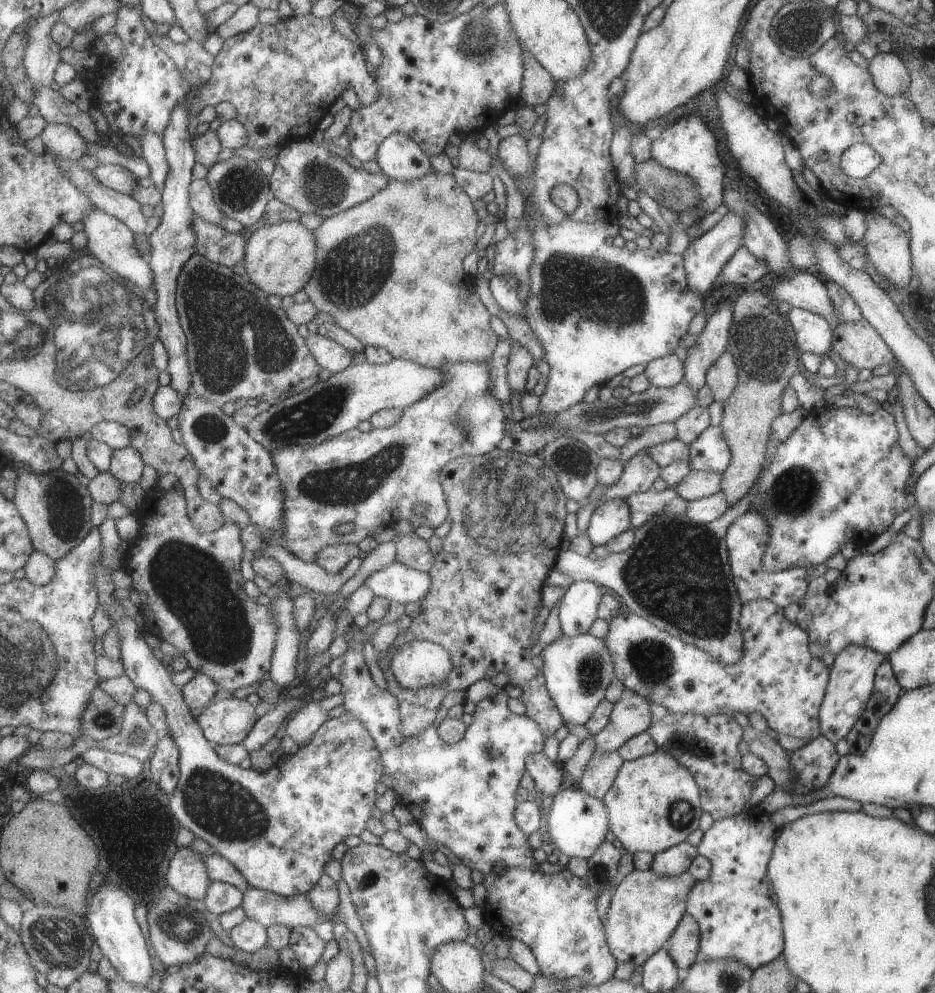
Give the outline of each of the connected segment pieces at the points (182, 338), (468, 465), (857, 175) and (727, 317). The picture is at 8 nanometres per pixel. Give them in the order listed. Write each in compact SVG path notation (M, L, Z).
M187 98L175 108L171 117L171 126L167 126L167 130L162 136L171 166L169 176L167 176L167 186L162 192L165 212L161 217L160 226L149 235L153 252L151 252L148 260L151 268L155 270L155 278L157 278L157 286L155 286L157 299L154 312L160 325L160 340L168 352L167 372L171 378L170 386L175 388L185 399L189 394L194 394L193 376L190 370L188 340L180 322L176 295L179 289L178 279L183 273L183 266L186 266L187 262L190 262L191 258L197 253L197 232L195 232L195 226L193 226L197 212L191 206L191 192L189 192L189 188L194 182L193 168L195 168L197 162L197 152L195 152L191 134L189 134L191 116L189 110L187 110Z
M500 447L483 456L465 455L447 462L441 470L441 482L449 497L449 524L452 529L443 539L442 551L436 554L435 566L430 573L433 586L420 602L423 610L414 618L411 628L395 638L393 651L413 640L430 641L443 646L451 654L453 670L449 680L439 688L410 690L400 686L390 671L385 672L383 662L382 673L387 681L387 689L399 703L401 734L404 738L411 738L429 728L447 694L467 691L479 680L506 674L510 682L522 690L525 715L539 724L546 739L551 738L565 724L548 690L545 670L533 655L533 639L541 628L543 587L562 553L568 497L562 491L557 474L547 467L542 454L503 451Z
M856 143L845 148L839 158L839 168L847 178L861 179L879 164L879 156L866 143Z
M726 303L721 304L715 313L707 318L695 344L687 349L682 380L691 386L693 392L697 392L705 384L707 368L726 350L733 317L731 307Z

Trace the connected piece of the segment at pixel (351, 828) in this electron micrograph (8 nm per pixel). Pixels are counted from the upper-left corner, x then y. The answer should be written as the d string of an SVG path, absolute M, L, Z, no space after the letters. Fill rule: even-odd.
M103 561L95 566L95 588L99 592L100 606L103 606L111 620L112 626L119 630L121 636L122 660L127 676L138 688L146 690L152 700L159 702L167 712L168 733L173 736L180 754L181 777L177 790L170 795L171 812L182 827L197 837L203 838L217 853L227 858L241 874L247 878L249 886L267 890L285 897L308 894L323 877L327 862L333 858L335 846L343 843L349 836L358 837L367 830L367 822L373 816L375 802L379 792L377 786L385 773L385 764L369 728L363 718L345 712L339 718L327 720L312 740L294 754L286 756L275 763L267 772L255 768L245 770L241 766L223 760L215 751L216 744L204 735L198 717L191 714L191 708L185 701L183 687L173 680L172 669L162 660L157 660L149 644L145 642L144 627L139 626L130 609L125 610L121 600L115 598L113 571Z

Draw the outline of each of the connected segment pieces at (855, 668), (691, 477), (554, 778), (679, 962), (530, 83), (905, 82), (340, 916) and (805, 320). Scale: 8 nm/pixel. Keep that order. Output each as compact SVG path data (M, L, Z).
M855 644L845 646L835 656L833 666L828 669L827 687L817 716L820 736L827 738L831 744L845 740L851 726L865 710L865 704L872 694L875 672L885 658L886 656L875 650Z
M690 469L673 490L679 498L689 502L719 493L719 480L719 472L699 472Z
M544 752L529 754L527 758L528 775L536 784L538 795L555 797L563 786L563 770L561 765L555 764Z
M683 912L665 950L677 969L687 969L699 959L699 928L697 922Z
M523 48L525 54L525 78L523 80L523 92L521 102L524 102L529 107L546 104L554 94L555 76L527 50Z
M892 51L889 53L878 52L869 62L868 74L873 85L885 96L905 94L909 86L909 72L903 66L903 61Z
M344 879L337 881L337 884L341 896L341 904L339 904L339 910L337 910L337 914L333 916L333 920L335 920L335 922L343 922L343 924L347 924L347 926L355 932L364 951L369 952L369 954L372 955L373 948L371 948L369 936L365 933L361 918L353 903L351 888Z
M793 307L785 315L793 330L793 342L800 353L823 355L831 349L832 328L816 313Z

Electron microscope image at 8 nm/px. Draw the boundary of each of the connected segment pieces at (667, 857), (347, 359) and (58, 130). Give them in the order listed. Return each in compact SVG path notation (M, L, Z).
M689 842L675 844L663 852L652 856L651 870L657 876L677 876L689 868L689 864L698 856L696 848Z
M320 333L310 334L307 338L311 353L323 369L337 373L351 367L355 354L349 352L339 342L322 336Z
M49 123L40 137L47 151L67 160L81 160L89 152L87 140L66 123Z

